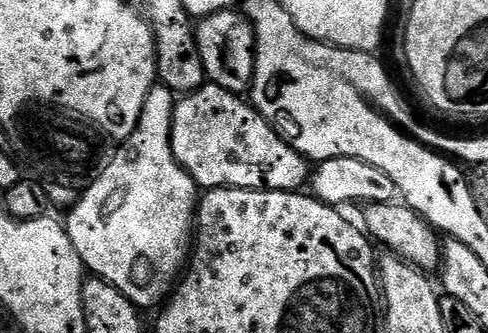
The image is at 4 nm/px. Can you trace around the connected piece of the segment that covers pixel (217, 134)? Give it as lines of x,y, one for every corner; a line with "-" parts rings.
210,83
204,84
203,88
196,89
193,93
186,94
186,96
175,105
172,115
171,147
177,163
195,180
198,188
203,191
208,189
221,189
224,187
228,189
276,189
282,193
302,190
304,186
308,184
313,172
312,166
309,164
307,158
302,157
300,153
259,114
254,104
247,102
246,105
243,100
244,98
242,96
225,91
221,87

